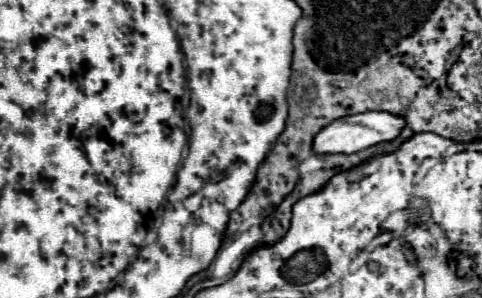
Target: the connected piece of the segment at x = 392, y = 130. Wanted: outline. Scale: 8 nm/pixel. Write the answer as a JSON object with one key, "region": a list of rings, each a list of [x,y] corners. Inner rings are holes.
{"region":[[[366,111],[358,115],[348,115],[332,121],[314,137],[314,151],[316,153],[356,153],[376,143],[396,139],[404,127],[406,127],[406,119],[402,115],[394,115],[388,111]]]}

